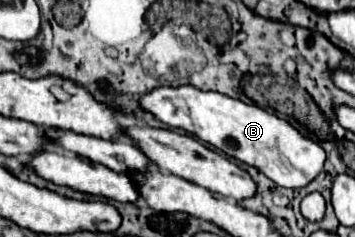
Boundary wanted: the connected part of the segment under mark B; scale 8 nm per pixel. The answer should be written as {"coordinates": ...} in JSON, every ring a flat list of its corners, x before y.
{"coordinates":[[191,85,157,87,145,95,139,95,137,103,143,111,149,111,161,123,183,129,223,151,225,155,257,167,281,187,305,187,323,169,325,151,315,139,299,133,291,123,279,119,273,113,267,113,257,105,247,105,215,91,199,91]]}

